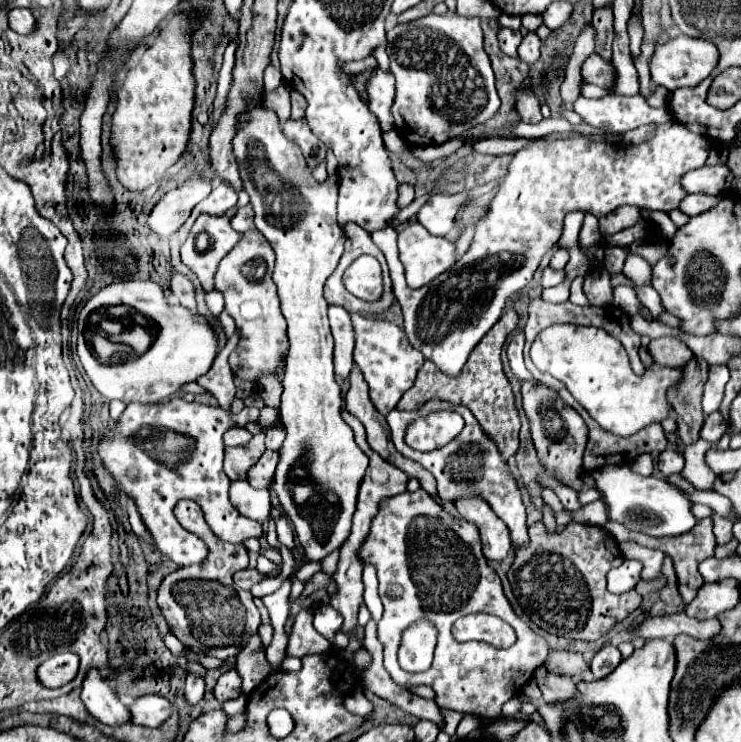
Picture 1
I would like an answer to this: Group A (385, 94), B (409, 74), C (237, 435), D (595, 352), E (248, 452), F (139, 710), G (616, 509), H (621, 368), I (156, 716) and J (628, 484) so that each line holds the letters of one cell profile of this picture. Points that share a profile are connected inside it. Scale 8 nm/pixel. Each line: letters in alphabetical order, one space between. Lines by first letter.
A
B
C
D H
E
F I
G J

